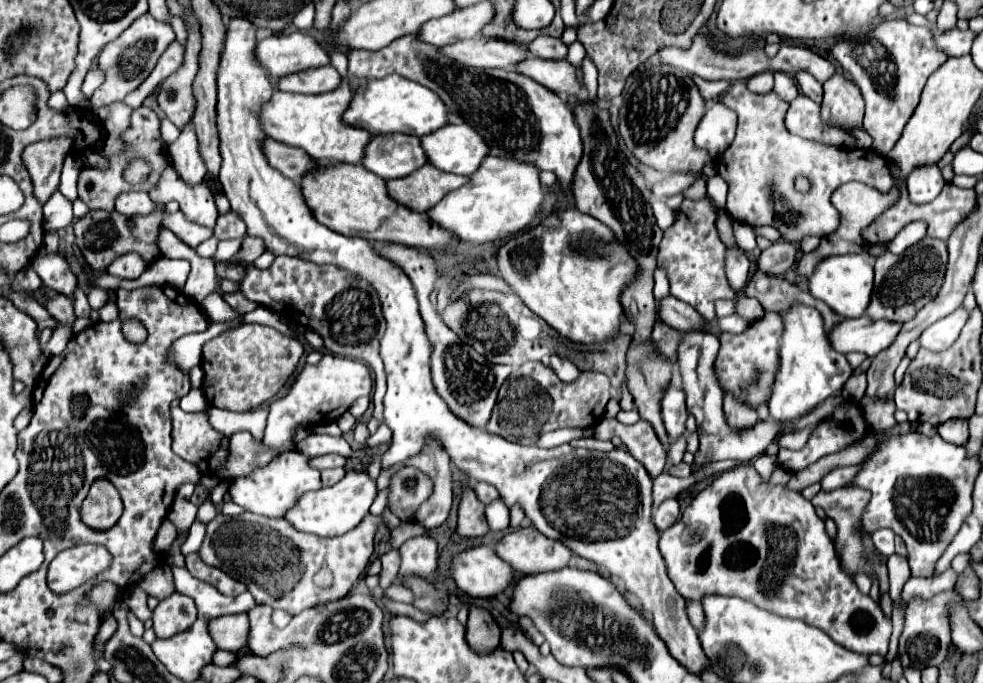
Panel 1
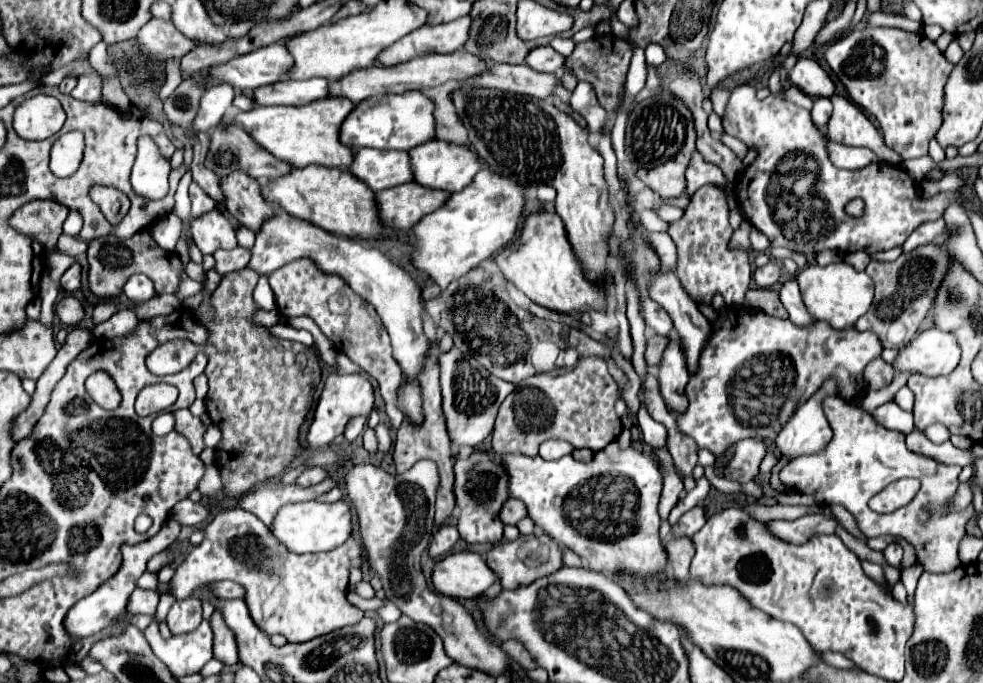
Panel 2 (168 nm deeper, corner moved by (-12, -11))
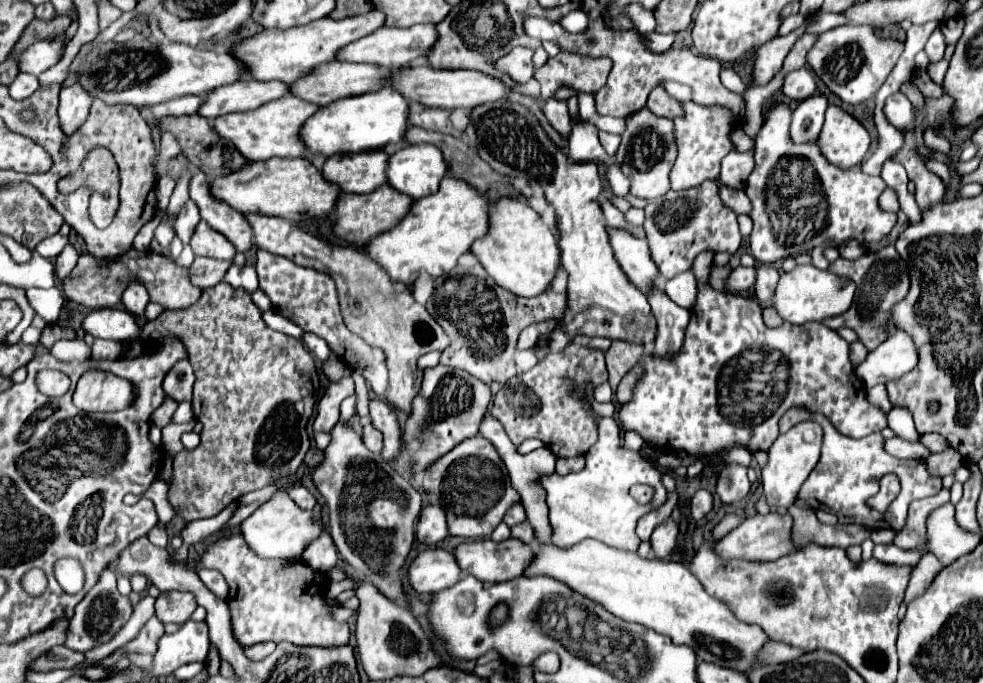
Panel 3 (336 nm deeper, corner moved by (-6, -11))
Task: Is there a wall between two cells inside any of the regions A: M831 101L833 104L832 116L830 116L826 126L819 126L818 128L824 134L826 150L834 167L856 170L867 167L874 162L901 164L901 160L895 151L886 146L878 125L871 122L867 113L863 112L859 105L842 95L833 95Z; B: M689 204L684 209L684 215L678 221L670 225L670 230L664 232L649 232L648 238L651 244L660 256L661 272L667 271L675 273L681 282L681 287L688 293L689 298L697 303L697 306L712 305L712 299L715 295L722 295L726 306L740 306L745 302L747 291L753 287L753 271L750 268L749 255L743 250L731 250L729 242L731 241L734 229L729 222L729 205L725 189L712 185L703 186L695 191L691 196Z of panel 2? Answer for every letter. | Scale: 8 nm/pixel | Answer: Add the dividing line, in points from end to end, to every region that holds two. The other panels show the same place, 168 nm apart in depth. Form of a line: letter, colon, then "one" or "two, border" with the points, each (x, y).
A: two, border (824, 127), (826, 134), (835, 142), (866, 147), (879, 161)
B: two, border (667, 231), (676, 250), (675, 274)

